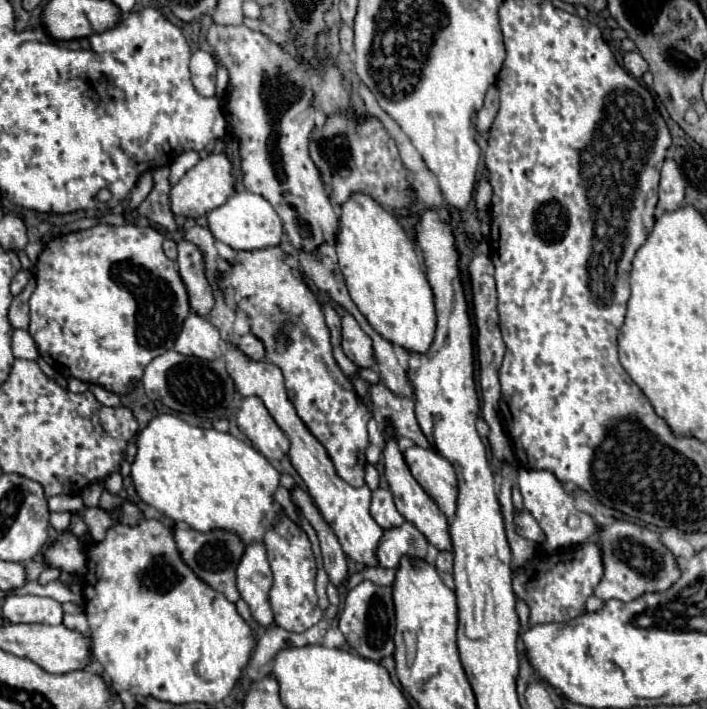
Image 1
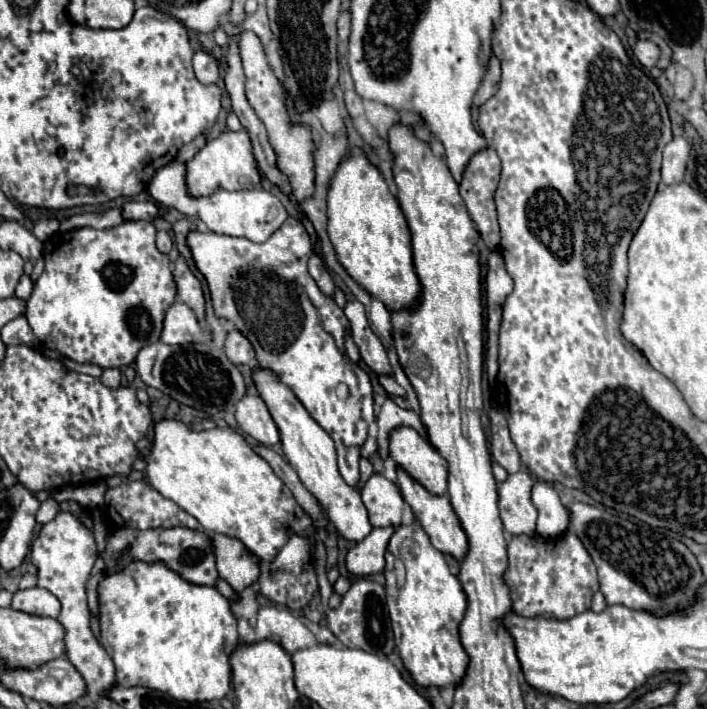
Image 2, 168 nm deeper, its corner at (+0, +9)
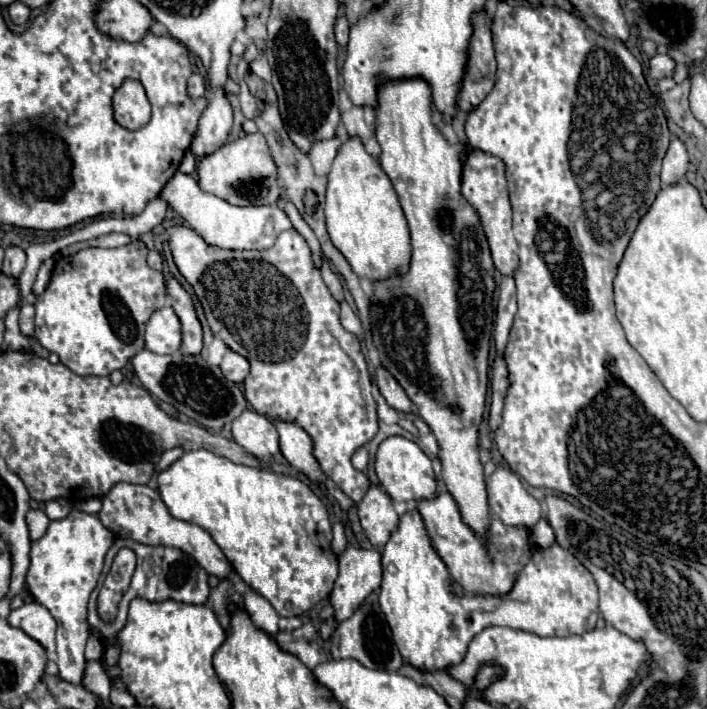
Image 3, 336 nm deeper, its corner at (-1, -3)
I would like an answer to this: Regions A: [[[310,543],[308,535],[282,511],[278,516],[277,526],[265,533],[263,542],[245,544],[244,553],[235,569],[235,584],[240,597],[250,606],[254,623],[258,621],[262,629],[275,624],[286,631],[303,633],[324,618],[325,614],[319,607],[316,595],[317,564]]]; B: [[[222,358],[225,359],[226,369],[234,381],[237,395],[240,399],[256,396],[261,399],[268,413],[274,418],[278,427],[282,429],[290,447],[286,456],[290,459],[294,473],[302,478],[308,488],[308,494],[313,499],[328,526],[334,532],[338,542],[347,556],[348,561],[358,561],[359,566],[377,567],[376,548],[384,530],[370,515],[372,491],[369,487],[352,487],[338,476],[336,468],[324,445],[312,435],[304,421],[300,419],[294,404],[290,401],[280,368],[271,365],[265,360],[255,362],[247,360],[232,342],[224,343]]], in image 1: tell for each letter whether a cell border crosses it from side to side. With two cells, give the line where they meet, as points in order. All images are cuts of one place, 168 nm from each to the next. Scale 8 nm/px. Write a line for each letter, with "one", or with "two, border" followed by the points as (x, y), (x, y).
A: two, border (263, 542), (262, 544), (272, 574), (266, 599), (269, 603), (273, 623)
B: one

